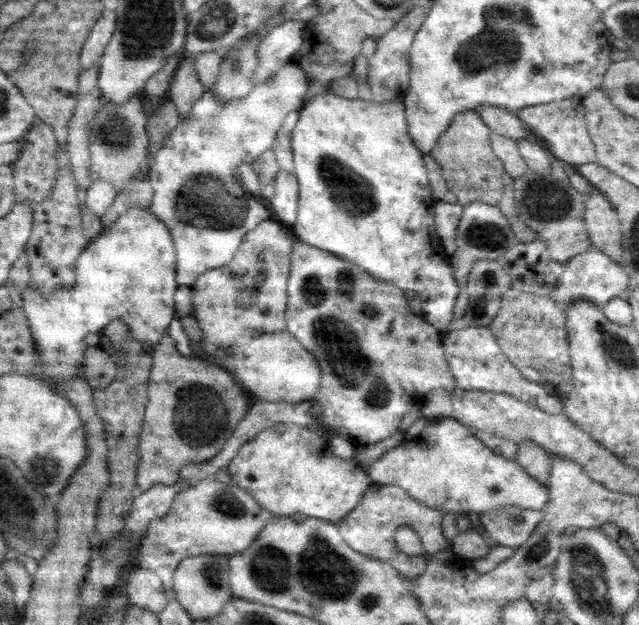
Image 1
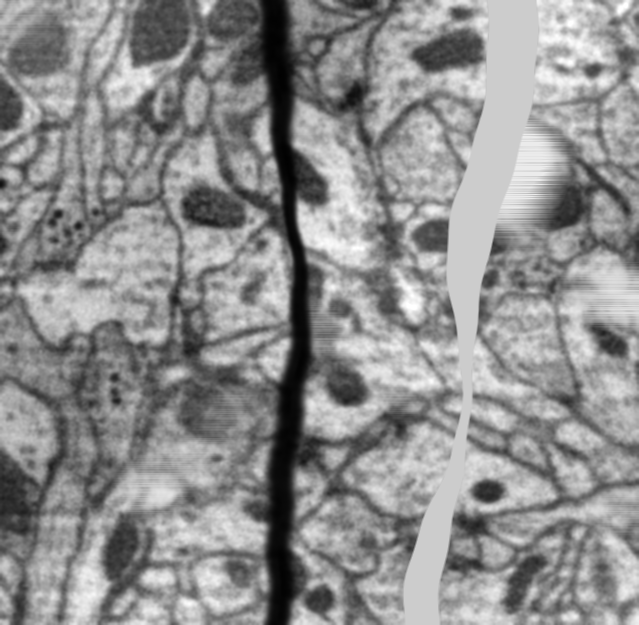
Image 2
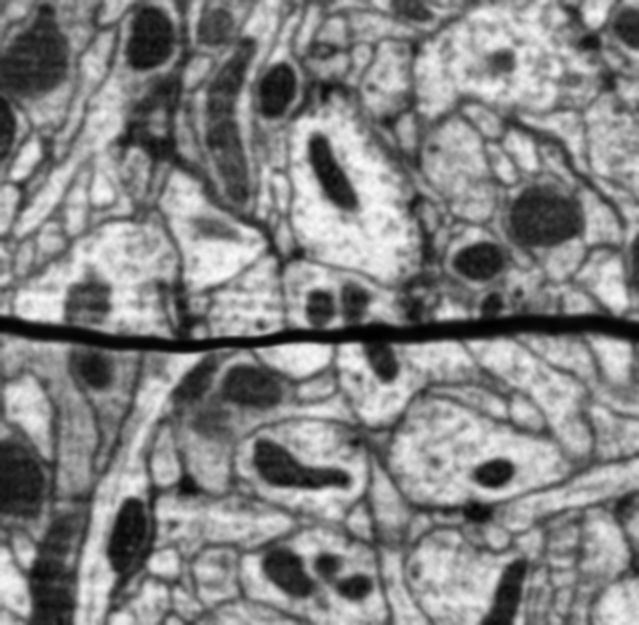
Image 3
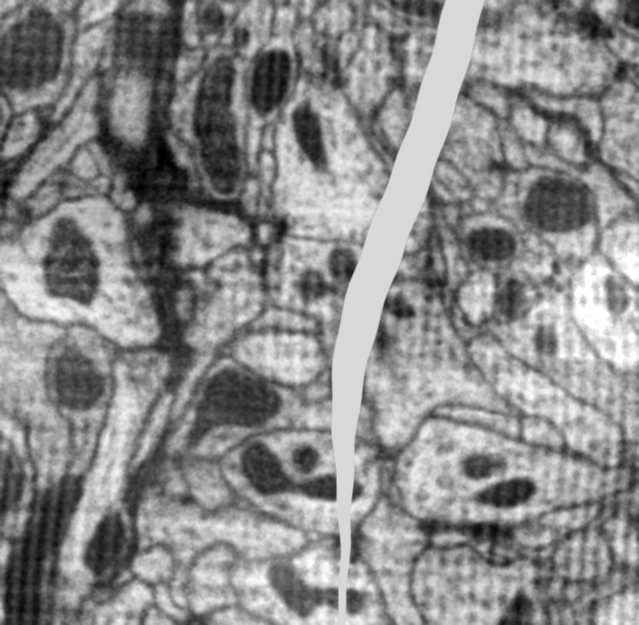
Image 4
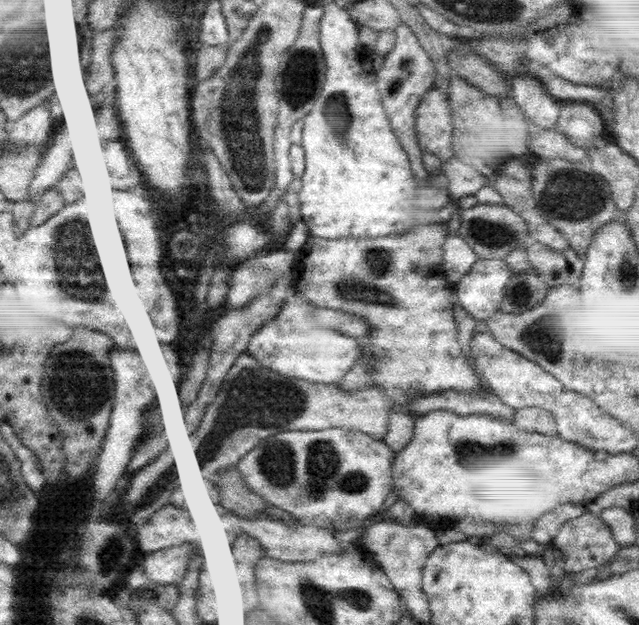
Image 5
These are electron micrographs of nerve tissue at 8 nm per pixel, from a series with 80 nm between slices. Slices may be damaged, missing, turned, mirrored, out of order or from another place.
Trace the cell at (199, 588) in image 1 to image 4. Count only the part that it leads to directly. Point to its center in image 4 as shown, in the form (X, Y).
(210, 590)

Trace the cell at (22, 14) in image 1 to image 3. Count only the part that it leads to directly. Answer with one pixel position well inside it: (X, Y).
(15, 8)

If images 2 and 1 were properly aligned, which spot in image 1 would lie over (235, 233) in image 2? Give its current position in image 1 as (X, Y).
(236, 234)

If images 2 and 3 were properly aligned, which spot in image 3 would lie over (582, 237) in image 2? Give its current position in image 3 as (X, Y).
(577, 252)

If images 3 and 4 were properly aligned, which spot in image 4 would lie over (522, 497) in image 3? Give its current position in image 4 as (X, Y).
(536, 515)

